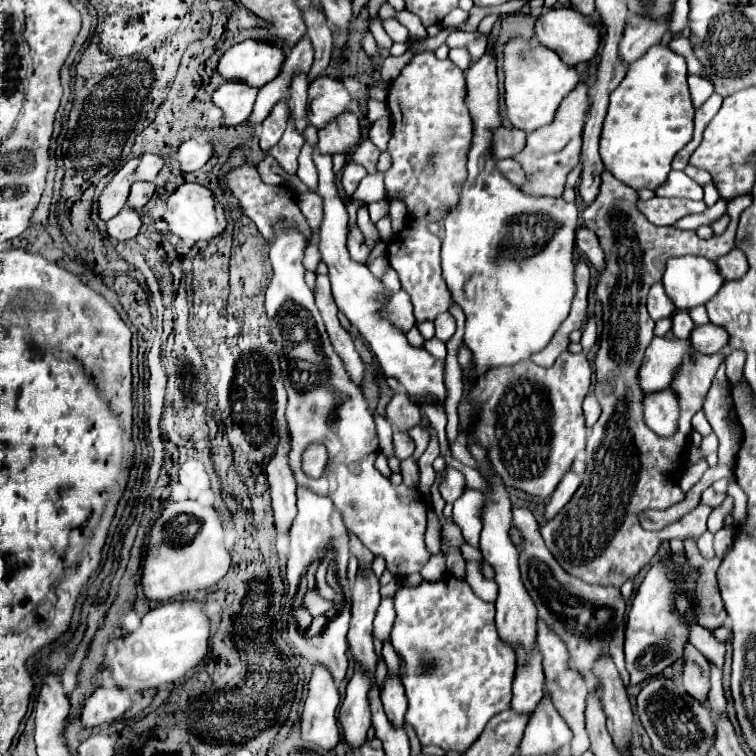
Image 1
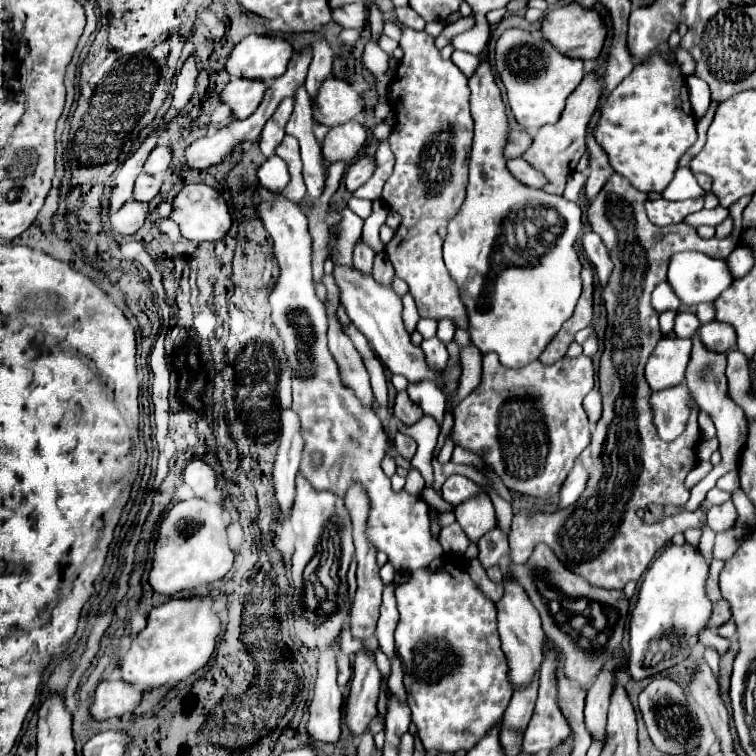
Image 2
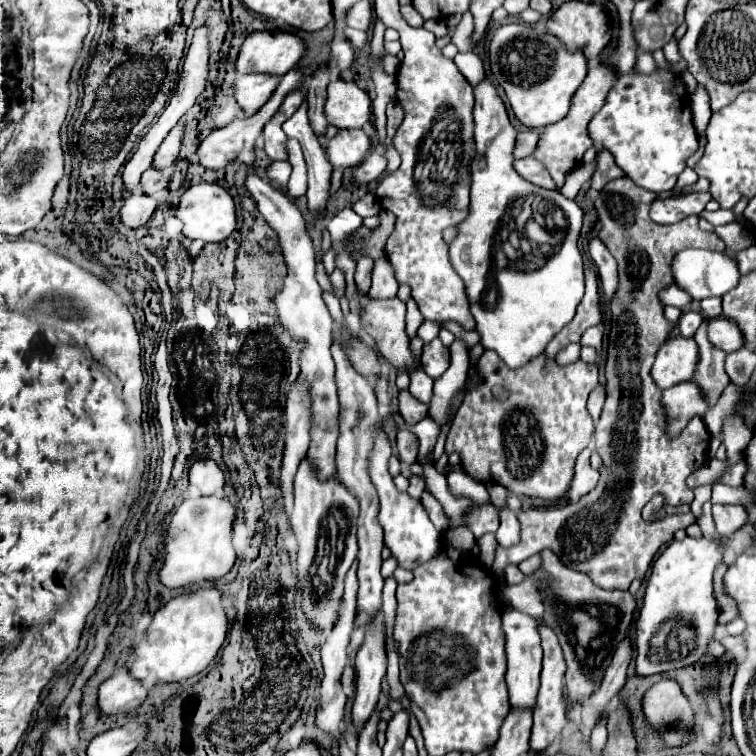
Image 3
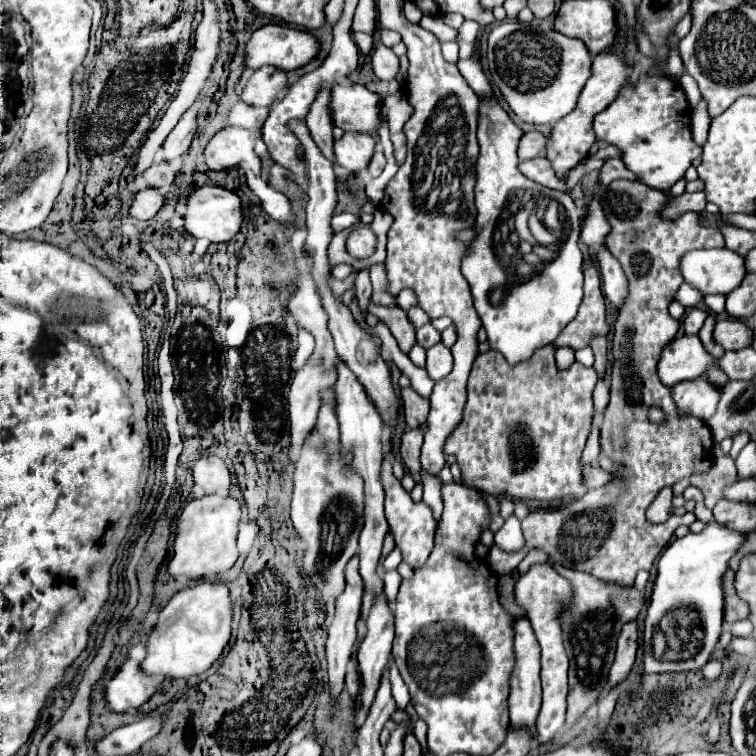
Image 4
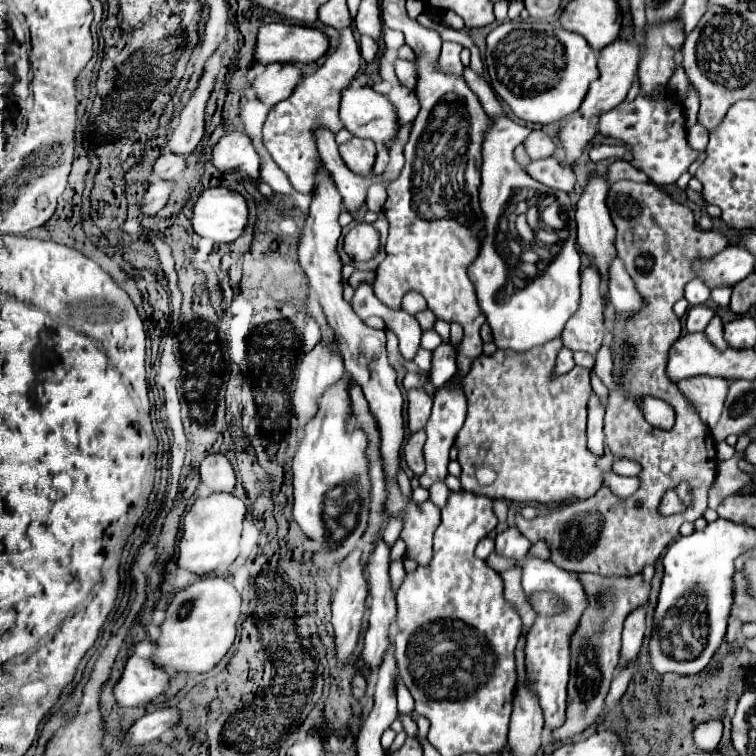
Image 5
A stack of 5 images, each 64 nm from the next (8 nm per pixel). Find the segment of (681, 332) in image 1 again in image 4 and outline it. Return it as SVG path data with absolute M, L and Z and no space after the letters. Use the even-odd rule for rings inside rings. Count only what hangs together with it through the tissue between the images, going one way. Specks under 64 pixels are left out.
M690 308L684 316L684 332L686 334L698 334L704 320L708 318L708 310L704 308Z

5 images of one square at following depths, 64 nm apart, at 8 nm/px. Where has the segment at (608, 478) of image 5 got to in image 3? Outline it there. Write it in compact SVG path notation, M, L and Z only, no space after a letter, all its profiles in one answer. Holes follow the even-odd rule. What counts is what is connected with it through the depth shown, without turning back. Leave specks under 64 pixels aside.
M590 442L590 446L576 460L576 476L572 480L572 488L568 490L570 502L580 500L580 496L590 492L590 488L594 488L600 480L600 472L590 466L590 454L592 452L594 452L594 442Z

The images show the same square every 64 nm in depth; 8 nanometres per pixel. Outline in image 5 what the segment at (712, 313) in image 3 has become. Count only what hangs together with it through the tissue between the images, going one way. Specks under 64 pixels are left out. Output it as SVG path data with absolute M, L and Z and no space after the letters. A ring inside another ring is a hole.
M718 286L718 288L712 290L712 300L718 306L728 306L730 304L730 294L732 294L732 288L730 286Z

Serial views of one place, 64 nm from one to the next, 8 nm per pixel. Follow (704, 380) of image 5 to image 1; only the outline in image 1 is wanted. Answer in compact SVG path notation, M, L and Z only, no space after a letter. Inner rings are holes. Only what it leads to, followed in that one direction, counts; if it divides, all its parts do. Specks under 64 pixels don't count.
M660 390L646 394L644 398L644 420L658 436L674 436L680 418L680 404L676 392Z

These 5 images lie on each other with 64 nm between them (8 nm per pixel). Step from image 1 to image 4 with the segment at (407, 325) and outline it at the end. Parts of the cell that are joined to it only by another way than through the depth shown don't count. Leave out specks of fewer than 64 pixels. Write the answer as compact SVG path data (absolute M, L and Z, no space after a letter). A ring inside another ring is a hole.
M414 306L414 308L408 310L408 318L410 318L410 322L412 322L416 328L420 328L420 326L424 326L424 324L430 322L428 314L426 314L422 308L418 308L418 306Z

